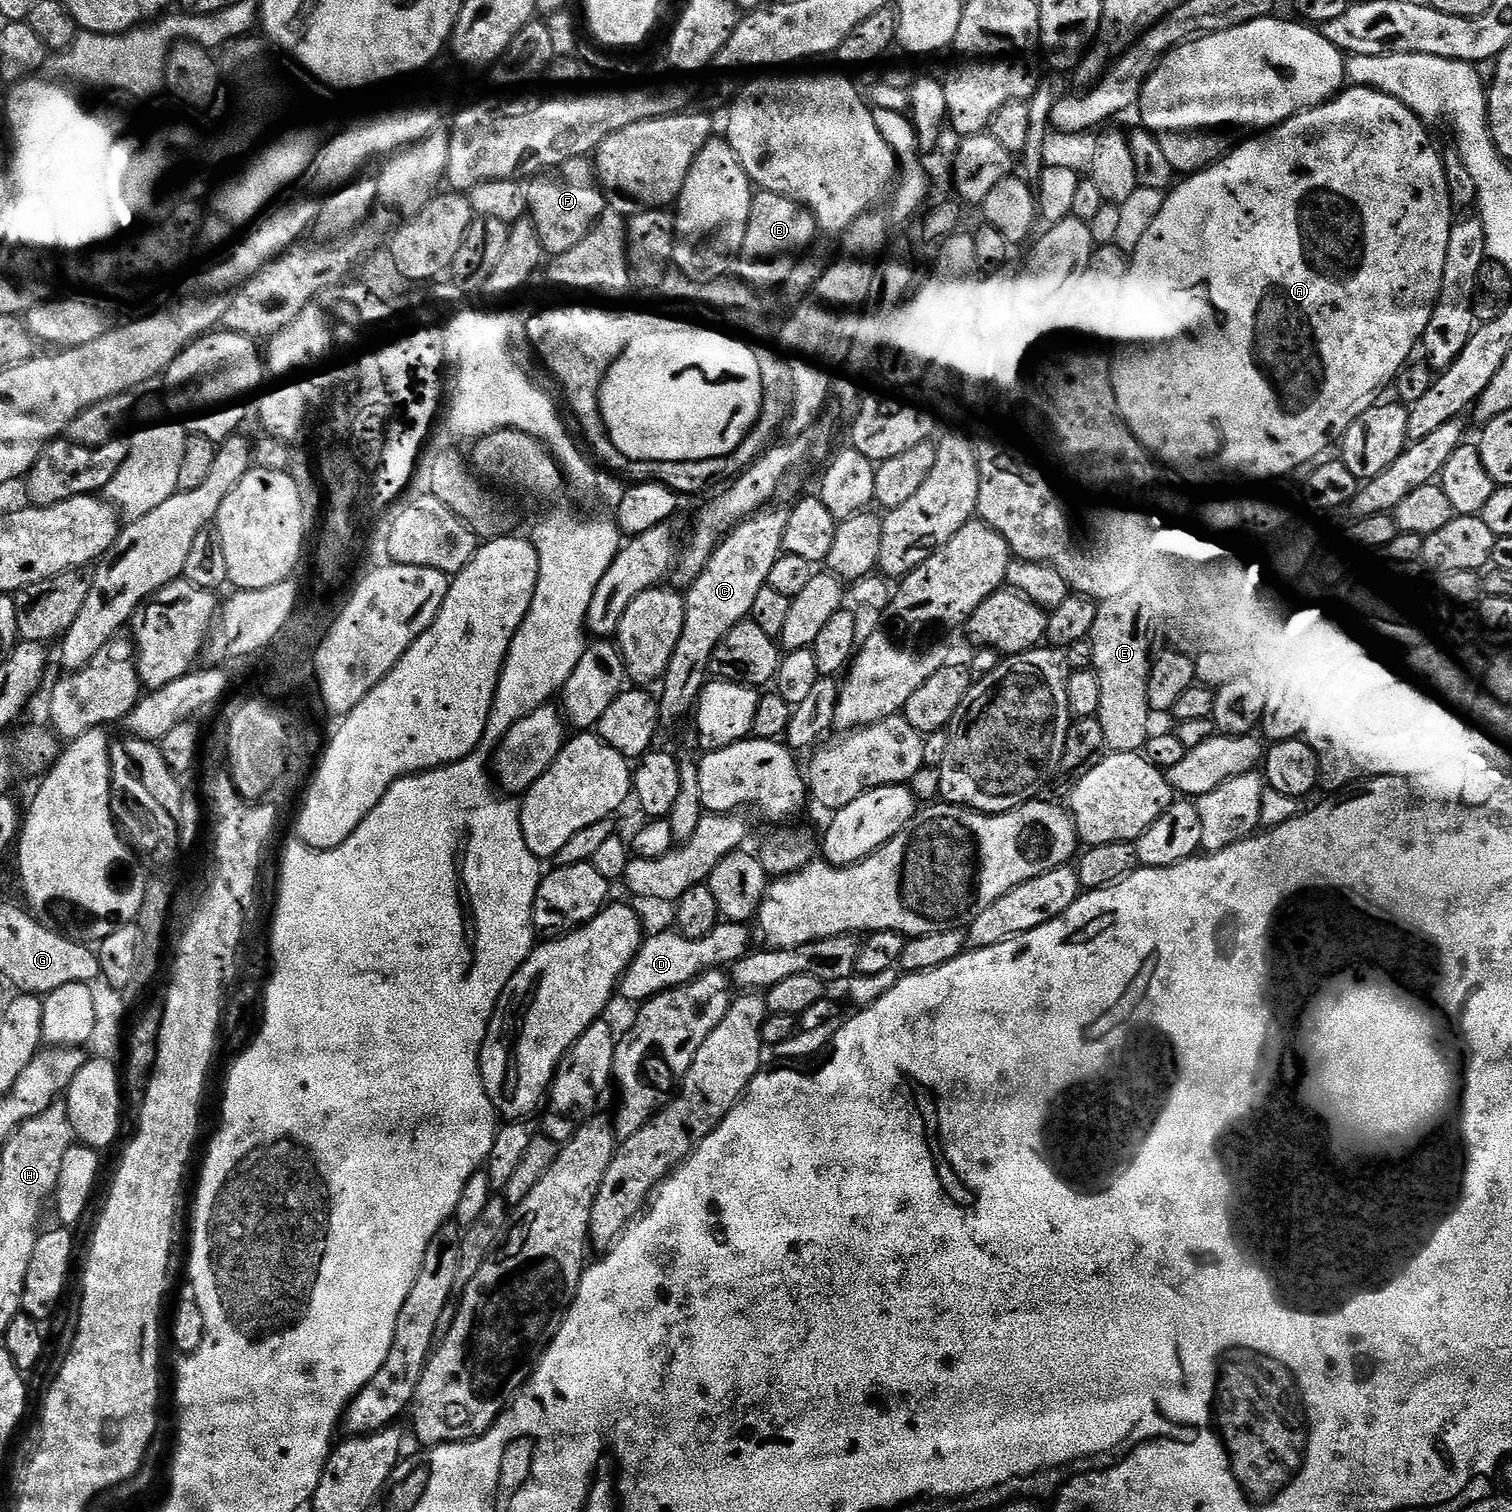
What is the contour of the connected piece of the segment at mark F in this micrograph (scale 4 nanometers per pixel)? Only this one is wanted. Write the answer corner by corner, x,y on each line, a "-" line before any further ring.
570,160
551,174
541,174
527,185
527,215
531,217
540,247
549,257
558,257
582,242
606,211
606,193
596,178
593,161

